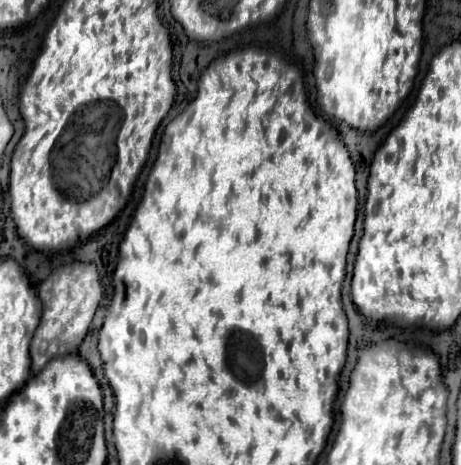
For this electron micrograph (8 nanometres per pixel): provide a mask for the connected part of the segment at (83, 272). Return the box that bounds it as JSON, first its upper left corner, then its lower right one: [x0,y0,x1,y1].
[31,261,103,371]

